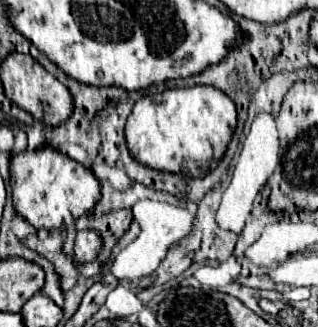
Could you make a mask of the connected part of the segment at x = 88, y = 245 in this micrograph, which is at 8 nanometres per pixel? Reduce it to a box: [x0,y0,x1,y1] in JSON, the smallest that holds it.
[74,230,100,264]

